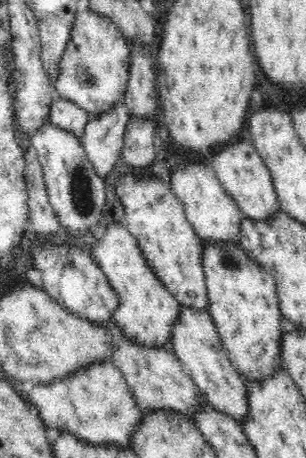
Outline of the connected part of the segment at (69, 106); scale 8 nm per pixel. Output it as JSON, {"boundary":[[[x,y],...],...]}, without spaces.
{"boundary":[[[59,96],[58,99],[53,99],[49,121],[64,132],[70,132],[72,136],[81,139],[84,136],[89,116],[85,109]]]}

